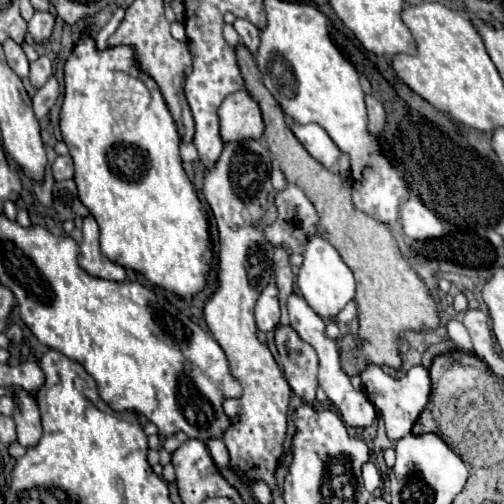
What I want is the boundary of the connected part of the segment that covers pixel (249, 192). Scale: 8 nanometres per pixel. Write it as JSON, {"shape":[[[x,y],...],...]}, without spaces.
{"shape":[[[242,140],[242,142],[224,144],[222,156],[218,158],[216,166],[210,172],[206,172],[204,196],[212,208],[216,224],[218,224],[220,250],[218,250],[218,286],[212,292],[212,296],[208,298],[208,302],[204,304],[204,320],[206,320],[214,340],[224,350],[232,376],[242,386],[240,398],[224,400],[224,414],[230,420],[236,420],[236,422],[232,422],[232,428],[228,428],[228,432],[224,432],[224,436],[222,436],[222,442],[226,444],[228,454],[230,454],[230,470],[248,488],[256,482],[264,482],[264,484],[268,484],[270,492],[274,492],[274,488],[276,488],[274,472],[276,472],[278,458],[282,454],[282,442],[286,436],[286,410],[288,410],[288,402],[290,402],[290,386],[284,380],[284,374],[280,372],[280,366],[276,364],[268,346],[258,340],[256,324],[254,324],[256,300],[260,298],[262,288],[270,282],[272,272],[274,272],[274,262],[272,262],[274,248],[272,248],[272,244],[268,244],[268,240],[264,236],[264,228],[268,224],[272,224],[272,220],[276,220],[276,216],[278,216],[270,174],[272,174],[270,152],[258,140]]]}

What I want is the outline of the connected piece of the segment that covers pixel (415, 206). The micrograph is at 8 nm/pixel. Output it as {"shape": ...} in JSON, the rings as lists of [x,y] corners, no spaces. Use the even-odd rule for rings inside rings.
{"shape":[[[412,196],[406,202],[402,202],[400,222],[404,234],[414,240],[430,240],[444,234],[440,218],[434,212],[430,212],[418,196]]]}

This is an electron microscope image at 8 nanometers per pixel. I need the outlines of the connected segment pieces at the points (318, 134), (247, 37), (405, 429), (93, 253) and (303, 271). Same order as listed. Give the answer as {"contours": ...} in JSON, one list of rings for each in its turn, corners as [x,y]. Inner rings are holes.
{"contours":[[[[292,124],[292,132],[300,140],[300,144],[310,152],[310,156],[314,156],[324,168],[332,170],[336,166],[340,158],[340,148],[336,148],[324,128],[320,128],[318,124]]],[[[236,18],[236,22],[234,22],[234,30],[240,34],[242,44],[248,46],[250,52],[256,52],[258,42],[260,42],[260,40],[258,40],[258,28],[256,28],[252,22],[244,20],[244,18]]],[[[414,364],[402,378],[392,378],[386,372],[382,372],[380,366],[368,366],[362,374],[362,386],[370,398],[370,402],[376,406],[380,412],[386,434],[392,440],[400,440],[402,436],[412,432],[412,426],[420,412],[426,408],[428,398],[430,398],[430,374],[422,364]]],[[[92,216],[84,218],[84,226],[82,226],[82,244],[80,244],[80,256],[78,262],[80,266],[98,278],[106,278],[106,280],[126,280],[126,268],[108,260],[102,252],[100,252],[100,244],[98,244],[98,224]]],[[[312,236],[312,240],[308,242],[308,248],[304,252],[304,262],[300,266],[296,282],[298,282],[298,290],[300,290],[302,298],[324,320],[336,318],[336,314],[354,298],[354,290],[356,290],[350,268],[342,262],[336,248],[330,246],[320,236]]]]}

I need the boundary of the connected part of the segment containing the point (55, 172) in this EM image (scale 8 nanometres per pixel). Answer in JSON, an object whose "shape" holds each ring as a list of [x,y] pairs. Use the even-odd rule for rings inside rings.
{"shape":[[[58,156],[52,164],[52,176],[54,180],[68,180],[74,174],[74,166],[72,166],[72,158],[70,156]]]}

